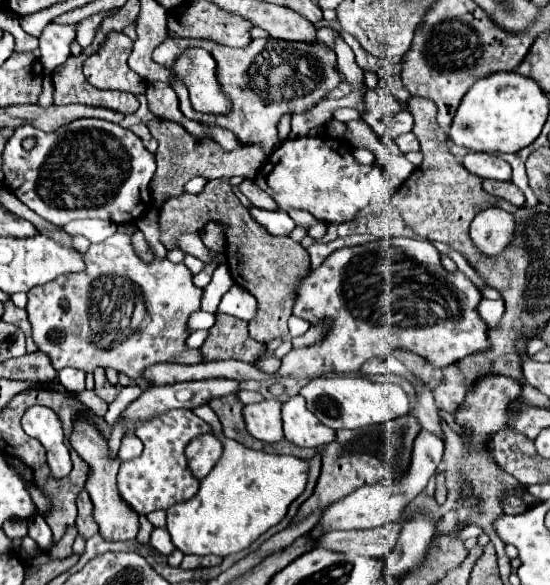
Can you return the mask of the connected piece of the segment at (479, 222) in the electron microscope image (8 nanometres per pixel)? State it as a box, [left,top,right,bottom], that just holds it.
[470,208,514,256]

